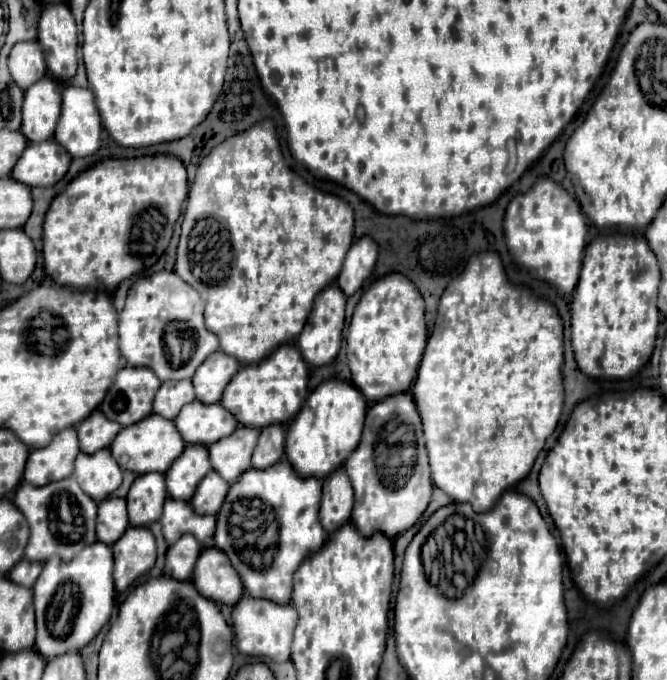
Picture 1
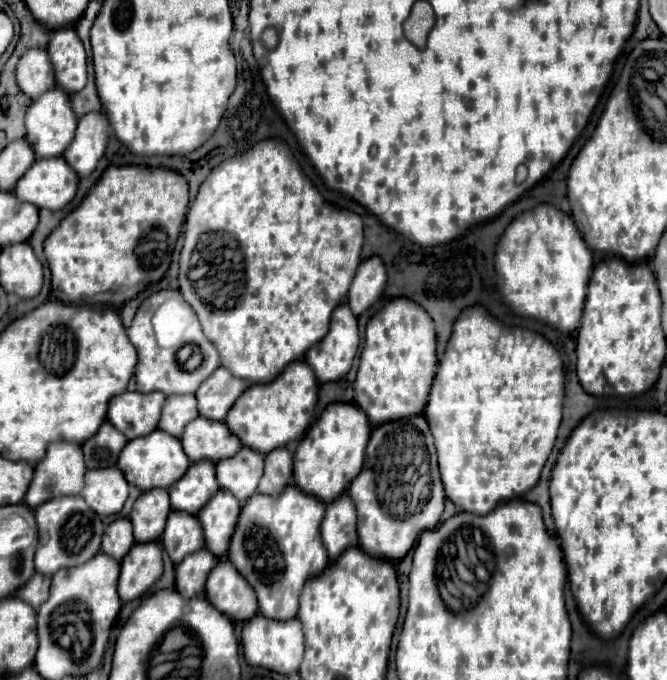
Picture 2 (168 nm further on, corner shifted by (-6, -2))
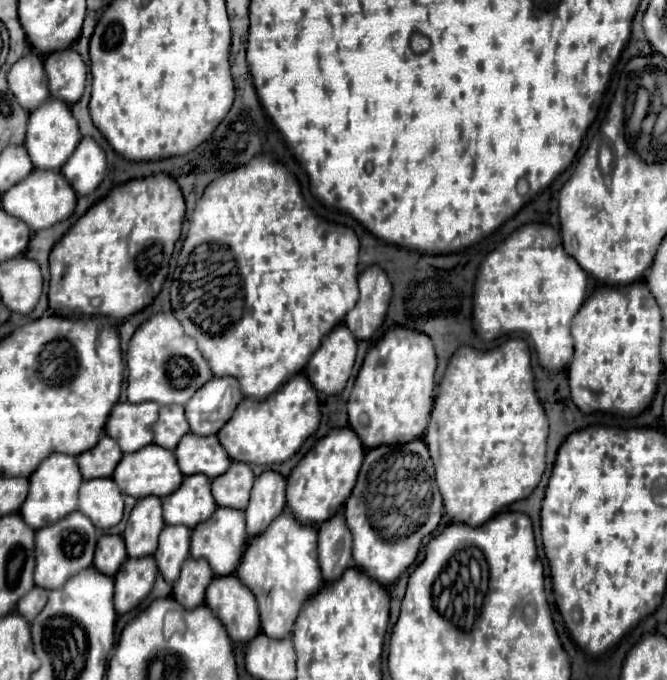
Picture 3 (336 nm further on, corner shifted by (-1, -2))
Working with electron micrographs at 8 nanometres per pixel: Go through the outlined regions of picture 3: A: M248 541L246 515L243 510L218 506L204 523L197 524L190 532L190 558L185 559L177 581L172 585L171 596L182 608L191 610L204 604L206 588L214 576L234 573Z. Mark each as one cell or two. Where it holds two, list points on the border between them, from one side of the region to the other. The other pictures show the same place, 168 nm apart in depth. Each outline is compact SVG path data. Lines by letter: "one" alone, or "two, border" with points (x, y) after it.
A: two, border (190, 557), (203, 558), (214, 575)

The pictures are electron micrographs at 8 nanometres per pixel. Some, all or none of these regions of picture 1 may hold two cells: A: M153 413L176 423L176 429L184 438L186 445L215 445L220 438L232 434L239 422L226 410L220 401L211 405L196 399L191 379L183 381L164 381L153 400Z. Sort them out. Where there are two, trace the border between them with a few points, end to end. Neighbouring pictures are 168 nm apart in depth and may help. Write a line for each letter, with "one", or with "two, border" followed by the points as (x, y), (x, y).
A: two, border (195, 399), (185, 404), (179, 410), (174, 420)

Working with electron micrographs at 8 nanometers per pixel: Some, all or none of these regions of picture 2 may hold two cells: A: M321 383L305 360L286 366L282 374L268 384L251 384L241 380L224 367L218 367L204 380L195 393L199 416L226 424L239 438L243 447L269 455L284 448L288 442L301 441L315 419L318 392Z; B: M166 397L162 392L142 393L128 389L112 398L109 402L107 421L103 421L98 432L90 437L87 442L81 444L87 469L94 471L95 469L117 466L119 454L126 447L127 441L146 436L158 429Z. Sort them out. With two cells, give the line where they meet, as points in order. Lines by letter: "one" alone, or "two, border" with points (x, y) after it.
A: two, border (251, 385), (235, 400), (226, 414), (225, 422)
B: two, border (107, 421), (125, 437), (126, 441)

